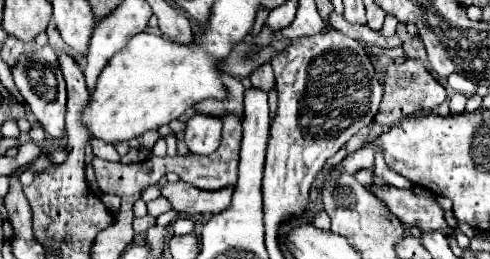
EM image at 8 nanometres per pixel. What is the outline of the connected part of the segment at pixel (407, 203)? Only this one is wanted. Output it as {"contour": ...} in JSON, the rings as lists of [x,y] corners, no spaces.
{"contour":[[[376,186],[368,188],[376,198],[386,198],[386,206],[404,220],[404,226],[418,226],[422,232],[440,231],[445,236],[454,236],[454,228],[448,226],[444,218],[444,210],[438,202],[430,198],[418,198],[410,190],[402,190],[396,186]]]}

